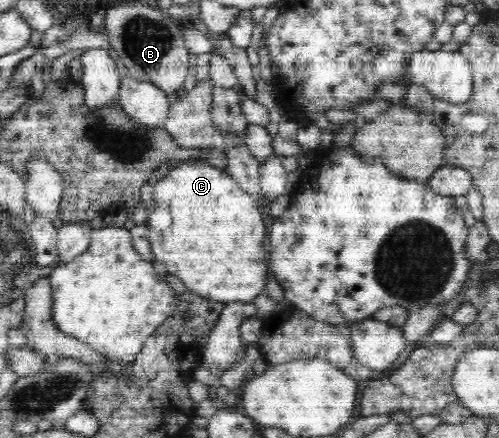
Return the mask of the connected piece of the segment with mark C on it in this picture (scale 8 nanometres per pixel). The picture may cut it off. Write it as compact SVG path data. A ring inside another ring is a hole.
M183 163L171 168L168 174L153 184L153 188L153 199L148 204L151 211L162 204L168 204L174 220L172 230L164 234L148 226L151 252L158 262L166 266L169 274L180 278L192 292L202 292L198 294L202 298L225 304L252 303L262 290L265 292L266 280L268 280L268 270L266 270L268 266L264 252L266 226L256 197L243 191L231 174L205 163Z

